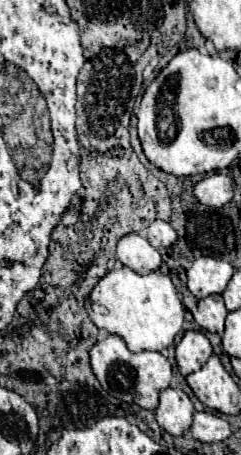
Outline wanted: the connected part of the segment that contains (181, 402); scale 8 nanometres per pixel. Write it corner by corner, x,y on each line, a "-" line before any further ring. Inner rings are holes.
167,388
159,394
159,406
155,410
155,418
159,426
171,436
181,436
185,430
189,430
193,412
195,412
193,402
183,390

